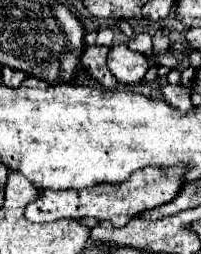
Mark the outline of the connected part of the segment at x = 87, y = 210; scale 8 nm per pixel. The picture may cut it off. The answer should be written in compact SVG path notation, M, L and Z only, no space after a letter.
M145 168L135 172L127 182L119 184L99 184L83 190L59 190L59 192L39 192L39 196L27 204L25 218L31 222L53 222L59 218L97 218L109 220L113 226L123 226L129 218L143 210L161 206L173 200L183 186L185 168Z

